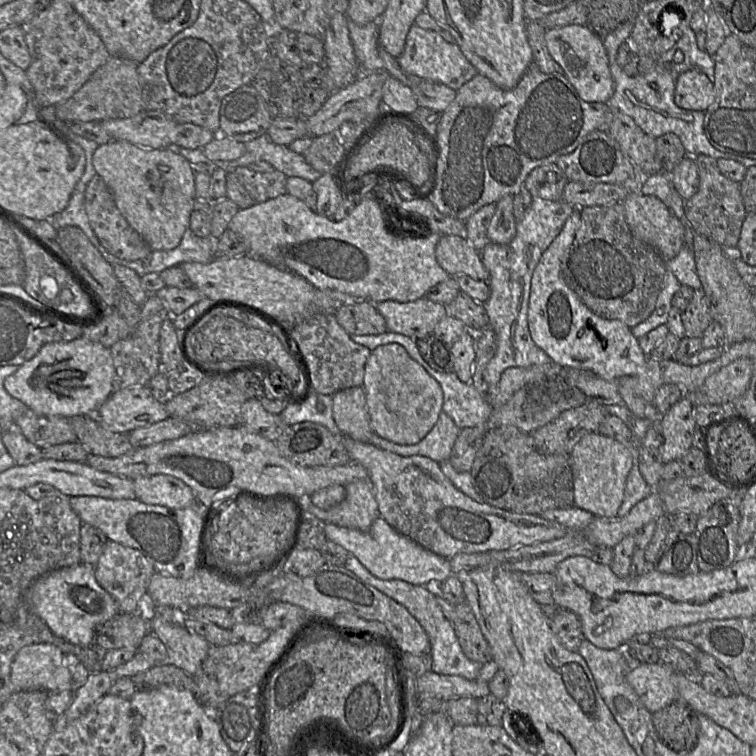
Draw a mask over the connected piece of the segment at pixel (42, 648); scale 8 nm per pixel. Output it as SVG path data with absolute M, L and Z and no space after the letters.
M48 643L22 648L12 662L10 681L14 692L75 691L70 671L64 664L64 653L57 646Z

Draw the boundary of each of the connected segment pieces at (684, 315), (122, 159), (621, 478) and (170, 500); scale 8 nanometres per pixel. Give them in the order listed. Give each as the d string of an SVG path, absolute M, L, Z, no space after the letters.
M703 289L694 290L692 299L681 313L681 319L686 337L701 338L713 321Z
M112 140L95 150L92 163L96 175L99 175L111 190L122 216L152 250L172 250L180 244L184 233L189 229L190 215L196 201L196 172L185 157L169 149L143 148L127 141Z
M589 433L569 454L573 474L574 506L594 517L616 517L623 502L627 476L634 465L632 452L613 438Z
M158 474L133 479L135 499L150 505L185 508L195 502L192 489L182 480Z

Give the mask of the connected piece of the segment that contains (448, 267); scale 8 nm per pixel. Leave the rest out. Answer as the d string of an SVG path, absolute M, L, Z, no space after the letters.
M441 236L435 256L438 264L449 276L465 274L474 280L488 281L489 273L480 259L479 252L465 237Z

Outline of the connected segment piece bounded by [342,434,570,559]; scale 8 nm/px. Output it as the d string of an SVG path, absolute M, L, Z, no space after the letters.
M342 434L342 442L352 460L361 463L373 484L379 517L398 533L407 536L422 547L445 558L456 554L503 551L518 546L534 545L564 537L570 531L564 526L547 521L539 515L518 514L477 502L458 490L444 475L440 464L430 458L416 455L404 457Z

